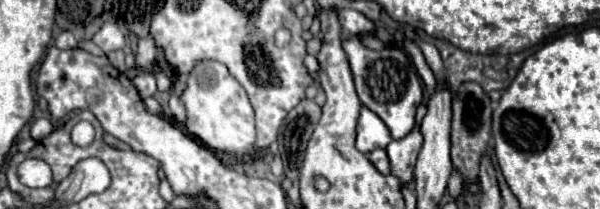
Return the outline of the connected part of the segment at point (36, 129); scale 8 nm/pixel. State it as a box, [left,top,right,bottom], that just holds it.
[31,118,53,140]

